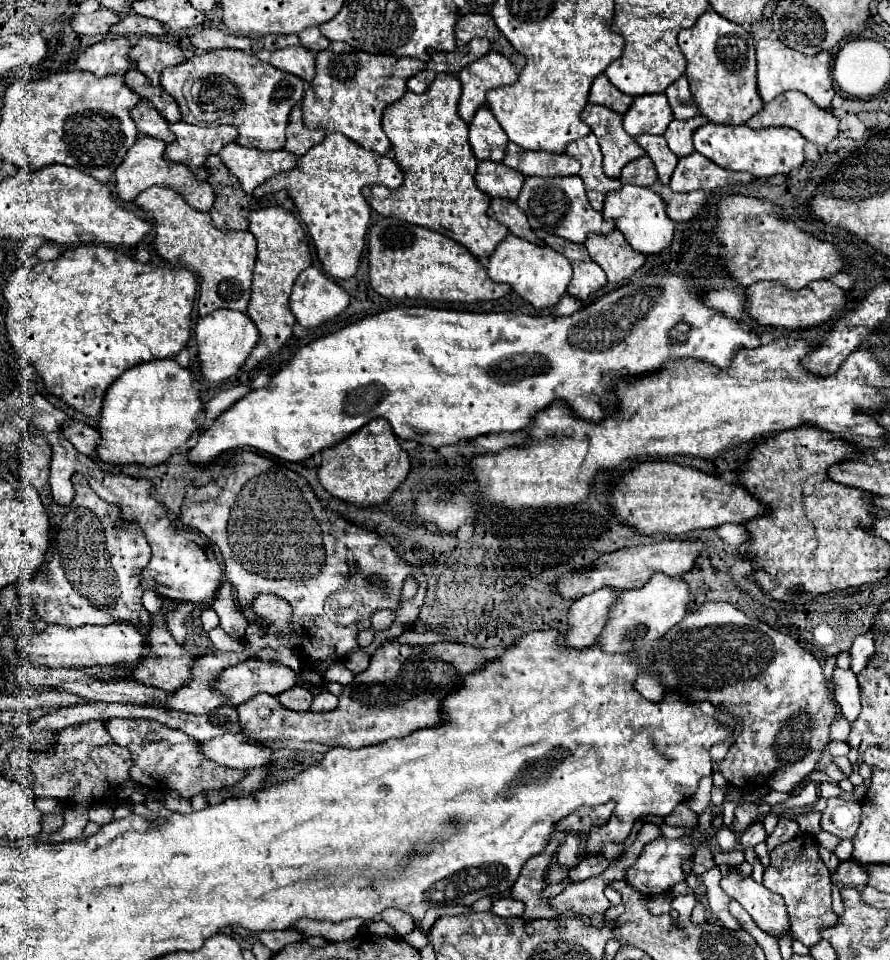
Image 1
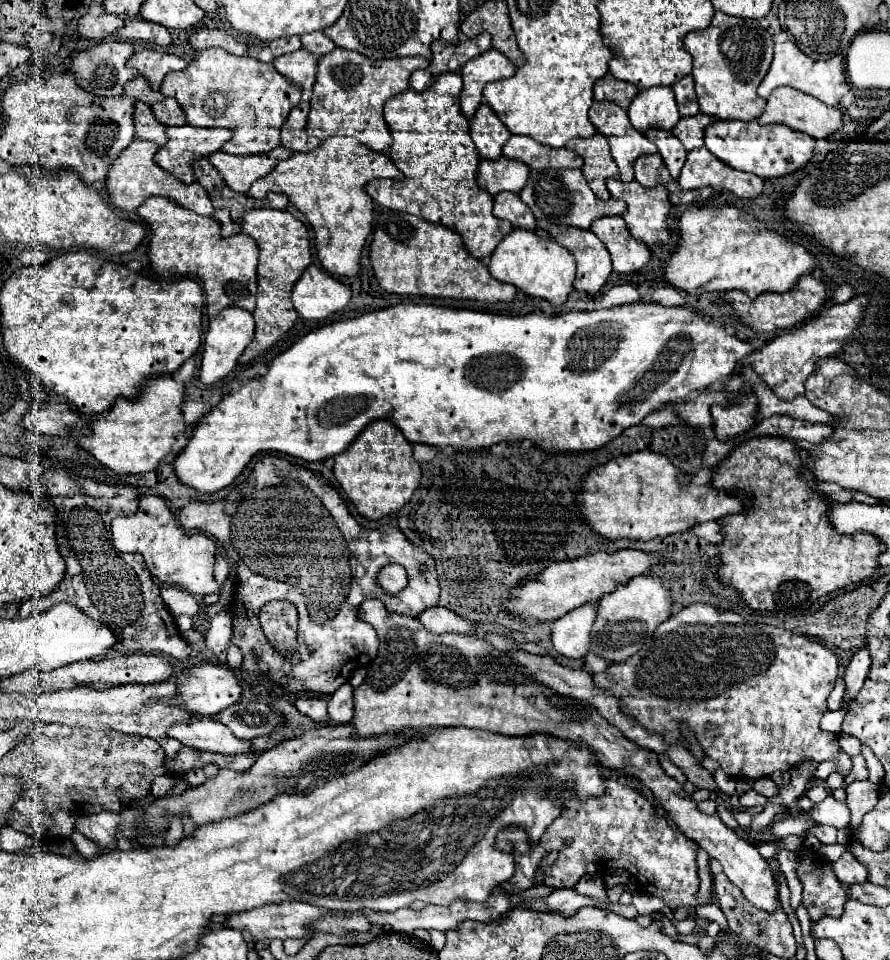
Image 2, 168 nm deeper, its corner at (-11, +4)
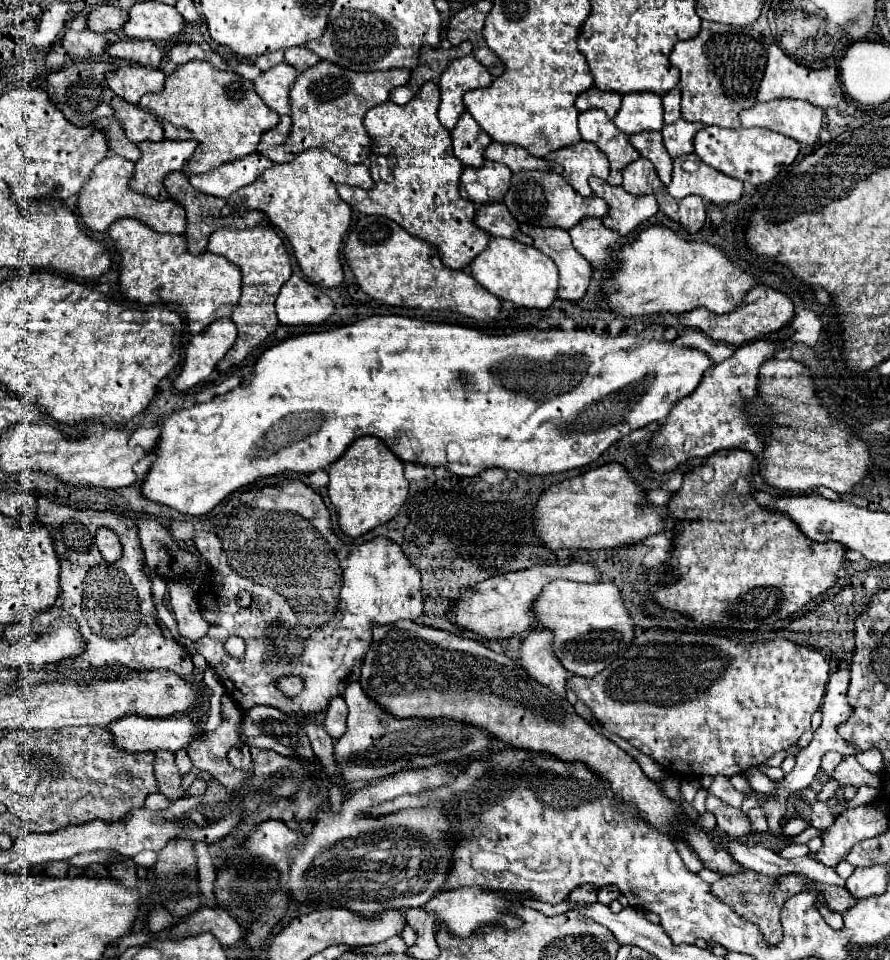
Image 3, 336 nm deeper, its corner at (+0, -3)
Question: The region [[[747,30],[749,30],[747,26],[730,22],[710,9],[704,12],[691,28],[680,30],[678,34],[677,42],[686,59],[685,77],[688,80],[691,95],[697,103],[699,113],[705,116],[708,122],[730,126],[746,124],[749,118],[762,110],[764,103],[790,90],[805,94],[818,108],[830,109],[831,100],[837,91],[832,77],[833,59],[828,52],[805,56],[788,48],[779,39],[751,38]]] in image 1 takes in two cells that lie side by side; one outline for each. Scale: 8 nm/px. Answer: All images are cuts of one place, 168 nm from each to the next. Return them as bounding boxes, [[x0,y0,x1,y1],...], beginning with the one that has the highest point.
[[677,9,764,126],[756,37,836,109]]

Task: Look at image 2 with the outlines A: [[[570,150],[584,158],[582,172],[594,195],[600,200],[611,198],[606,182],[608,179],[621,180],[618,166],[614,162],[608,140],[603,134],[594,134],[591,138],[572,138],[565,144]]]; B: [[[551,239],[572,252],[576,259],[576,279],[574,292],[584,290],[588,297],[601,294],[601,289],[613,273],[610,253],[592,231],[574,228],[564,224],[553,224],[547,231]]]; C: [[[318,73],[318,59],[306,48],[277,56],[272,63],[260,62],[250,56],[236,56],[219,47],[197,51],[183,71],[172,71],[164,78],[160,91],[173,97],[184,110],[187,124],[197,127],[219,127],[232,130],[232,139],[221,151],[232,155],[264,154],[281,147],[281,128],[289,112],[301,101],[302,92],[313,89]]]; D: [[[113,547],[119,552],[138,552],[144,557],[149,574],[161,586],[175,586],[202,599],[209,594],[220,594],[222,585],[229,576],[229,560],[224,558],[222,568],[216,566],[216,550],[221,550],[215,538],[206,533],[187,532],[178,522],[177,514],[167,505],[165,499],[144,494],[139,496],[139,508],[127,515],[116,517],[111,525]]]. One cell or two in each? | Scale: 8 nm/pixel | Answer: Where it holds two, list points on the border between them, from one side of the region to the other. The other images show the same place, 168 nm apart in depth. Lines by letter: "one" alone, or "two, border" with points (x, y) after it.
A: one
B: one
C: two, border (272, 63), (272, 66), (278, 72), (303, 90)
D: one

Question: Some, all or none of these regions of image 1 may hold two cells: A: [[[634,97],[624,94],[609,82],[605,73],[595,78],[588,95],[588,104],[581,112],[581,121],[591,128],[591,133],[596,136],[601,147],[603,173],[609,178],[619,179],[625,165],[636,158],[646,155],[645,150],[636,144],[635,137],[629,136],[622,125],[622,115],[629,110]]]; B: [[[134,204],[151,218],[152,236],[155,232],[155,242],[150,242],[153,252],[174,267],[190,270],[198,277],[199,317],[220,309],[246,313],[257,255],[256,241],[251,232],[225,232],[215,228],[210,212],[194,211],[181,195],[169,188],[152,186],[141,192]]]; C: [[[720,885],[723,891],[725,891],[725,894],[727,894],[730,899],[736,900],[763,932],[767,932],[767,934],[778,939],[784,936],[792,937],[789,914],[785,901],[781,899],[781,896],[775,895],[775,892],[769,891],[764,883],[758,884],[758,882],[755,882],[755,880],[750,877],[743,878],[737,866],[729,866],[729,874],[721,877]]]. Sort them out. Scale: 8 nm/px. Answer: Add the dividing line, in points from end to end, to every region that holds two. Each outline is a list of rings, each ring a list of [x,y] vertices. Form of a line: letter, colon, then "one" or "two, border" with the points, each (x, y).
A: two, border (588, 103), (604, 105), (622, 114)
B: one
C: one

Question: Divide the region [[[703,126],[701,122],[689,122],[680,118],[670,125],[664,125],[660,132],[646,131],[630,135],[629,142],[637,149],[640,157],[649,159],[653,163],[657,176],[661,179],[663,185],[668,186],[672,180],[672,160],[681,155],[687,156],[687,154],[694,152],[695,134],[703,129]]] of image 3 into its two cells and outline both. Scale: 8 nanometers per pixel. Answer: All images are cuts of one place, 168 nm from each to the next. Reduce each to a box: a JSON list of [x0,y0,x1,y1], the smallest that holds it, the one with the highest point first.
[[660,118,703,160],[629,131,672,185]]

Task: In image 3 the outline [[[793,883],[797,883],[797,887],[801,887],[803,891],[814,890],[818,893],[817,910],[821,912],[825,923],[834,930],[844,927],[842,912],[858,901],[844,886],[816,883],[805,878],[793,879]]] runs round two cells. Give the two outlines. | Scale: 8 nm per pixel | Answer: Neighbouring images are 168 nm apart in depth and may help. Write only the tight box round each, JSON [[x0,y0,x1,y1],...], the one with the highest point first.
[[793,878,858,913],[816,898,844,930]]

